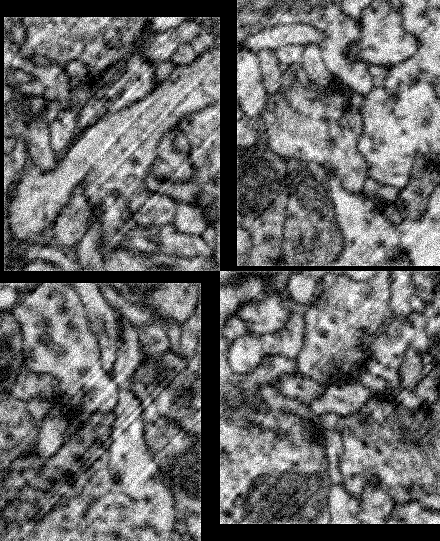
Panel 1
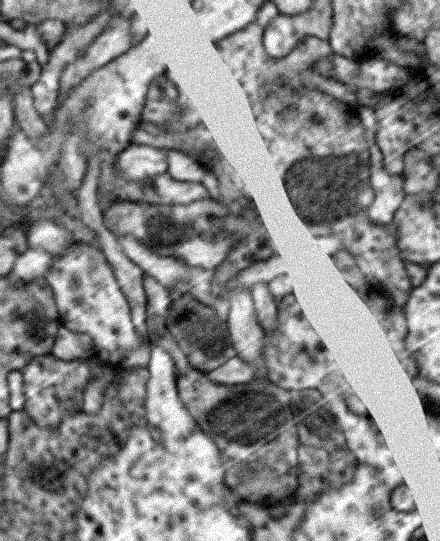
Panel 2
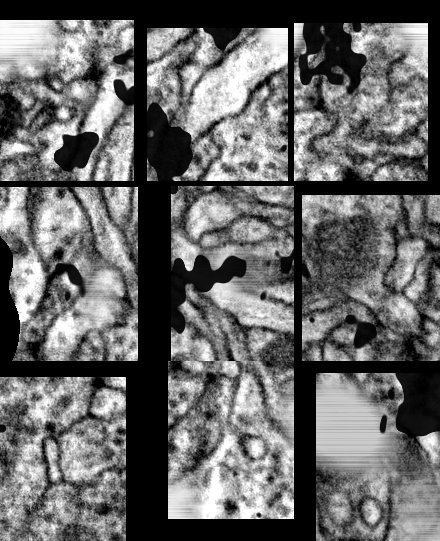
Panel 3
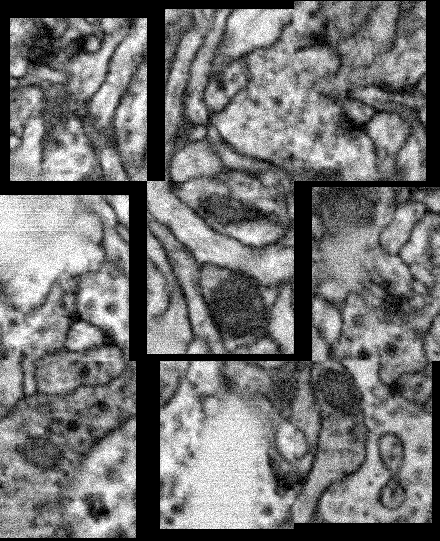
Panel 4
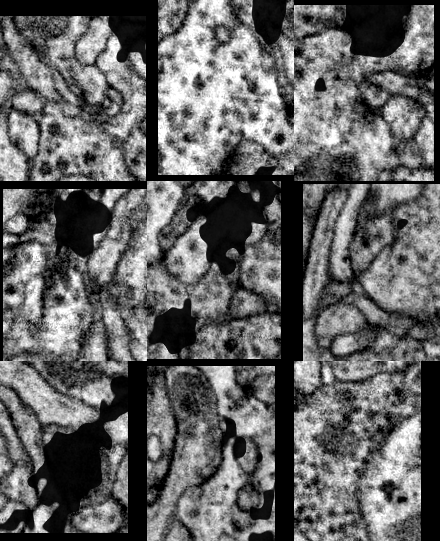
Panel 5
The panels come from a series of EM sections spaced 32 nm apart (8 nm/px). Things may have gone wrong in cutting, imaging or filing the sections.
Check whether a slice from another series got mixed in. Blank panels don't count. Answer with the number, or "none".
none

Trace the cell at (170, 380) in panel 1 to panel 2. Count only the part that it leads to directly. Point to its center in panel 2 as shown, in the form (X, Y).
(201, 334)

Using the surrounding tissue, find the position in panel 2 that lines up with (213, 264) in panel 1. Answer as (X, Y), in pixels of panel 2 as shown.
(215, 208)

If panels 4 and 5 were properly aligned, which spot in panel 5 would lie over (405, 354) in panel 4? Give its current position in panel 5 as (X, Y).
(104, 163)

